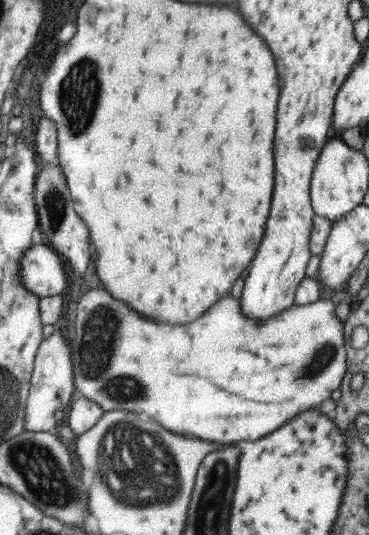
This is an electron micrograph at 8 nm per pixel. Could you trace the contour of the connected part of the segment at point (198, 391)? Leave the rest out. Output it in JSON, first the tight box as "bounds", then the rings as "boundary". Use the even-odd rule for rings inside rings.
{"bounds":[68,290,346,446],"boundary":[[[88,290],[86,294],[80,296],[78,306],[76,306],[76,316],[74,320],[74,338],[68,344],[70,347],[70,360],[73,370],[74,389],[82,395],[83,398],[94,402],[102,412],[124,410],[144,417],[150,421],[158,423],[166,431],[174,434],[190,436],[203,441],[217,443],[219,446],[238,443],[240,441],[253,441],[264,437],[268,433],[280,428],[284,423],[295,418],[296,415],[317,409],[321,402],[330,397],[332,390],[340,387],[340,381],[344,376],[346,360],[344,351],[344,336],[342,335],[343,323],[334,313],[335,304],[331,299],[318,299],[306,305],[292,304],[288,308],[281,310],[274,316],[269,316],[264,320],[253,320],[247,318],[246,314],[240,312],[239,299],[234,299],[232,295],[226,295],[226,298],[218,300],[210,310],[206,310],[204,316],[190,324],[182,326],[172,326],[172,324],[154,324],[132,312],[124,302],[110,298],[110,295],[104,290]]]}

